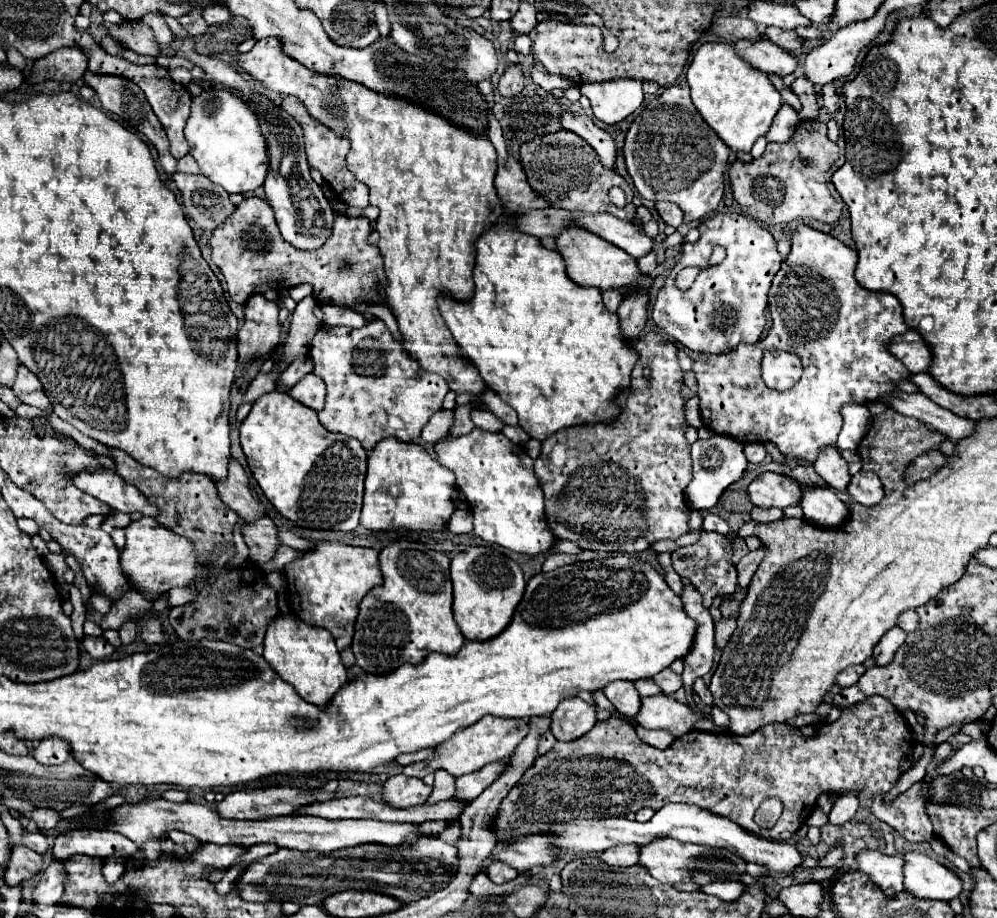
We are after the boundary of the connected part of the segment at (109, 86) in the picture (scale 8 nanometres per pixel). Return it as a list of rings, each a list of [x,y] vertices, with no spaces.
[[[87,71],[87,73],[83,75],[83,79],[85,79],[85,83],[87,83],[91,89],[95,89],[95,93],[97,93],[97,97],[99,97],[103,109],[107,109],[107,111],[119,115],[125,123],[129,123],[131,127],[135,127],[137,131],[141,131],[141,133],[157,147],[157,151],[159,151],[159,161],[161,161],[165,173],[167,173],[167,175],[173,175],[177,161],[175,161],[175,159],[171,157],[171,153],[169,153],[169,141],[167,141],[165,131],[161,129],[161,123],[157,121],[157,117],[155,117],[151,105],[147,103],[145,93],[143,93],[133,81],[129,81],[129,79],[125,79],[125,77],[117,77],[117,75],[99,75],[99,73]]]

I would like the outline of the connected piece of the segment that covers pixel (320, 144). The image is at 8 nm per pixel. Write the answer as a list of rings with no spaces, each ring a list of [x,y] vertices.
[[[285,97],[283,103],[281,103],[281,107],[285,107],[285,111],[289,111],[297,121],[301,121],[301,125],[303,125],[303,129],[305,129],[305,147],[307,147],[309,165],[323,175],[323,179],[335,189],[335,193],[337,193],[343,201],[347,201],[349,205],[355,205],[355,207],[367,207],[367,205],[369,205],[367,187],[365,187],[363,183],[359,183],[359,181],[349,173],[349,169],[345,167],[345,157],[347,157],[347,153],[349,153],[349,141],[345,141],[345,139],[337,137],[335,133],[331,133],[329,127],[313,121],[311,115],[305,113],[305,107],[303,107],[303,105],[301,105],[301,109],[297,109],[297,103],[301,103],[297,97]]]

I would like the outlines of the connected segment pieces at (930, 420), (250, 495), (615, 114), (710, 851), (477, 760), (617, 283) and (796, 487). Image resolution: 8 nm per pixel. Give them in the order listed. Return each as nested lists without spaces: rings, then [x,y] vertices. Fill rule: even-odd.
[[[901,393],[901,397],[893,397],[893,401],[883,401],[883,403],[897,409],[899,413],[905,413],[909,417],[915,417],[931,425],[953,443],[967,439],[971,433],[975,433],[977,427],[975,421],[967,417],[959,417],[949,409],[943,409],[923,393]]]
[[[229,459],[229,475],[225,479],[215,479],[213,483],[221,501],[231,507],[241,519],[253,521],[265,515],[265,507],[249,487],[249,477],[237,459]]]
[[[635,79],[589,83],[581,87],[581,93],[591,101],[595,117],[607,125],[623,121],[643,103],[641,81]]]
[[[659,837],[657,841],[651,841],[649,845],[641,847],[639,865],[645,865],[657,881],[669,883],[669,885],[675,885],[681,881],[693,881],[697,885],[709,885],[715,881],[733,881],[733,879],[741,879],[747,867],[743,859],[733,857],[725,851],[717,851],[715,847],[707,847],[707,845],[681,843],[673,837]]]
[[[483,717],[481,721],[477,721],[477,725],[469,725],[469,729],[461,729],[461,733],[455,733],[449,741],[445,741],[445,745],[437,745],[435,753],[431,757],[427,757],[425,761],[407,765],[403,769],[403,773],[411,775],[411,777],[419,777],[419,779],[429,775],[429,769],[431,771],[445,769],[453,777],[459,777],[459,775],[465,775],[465,773],[473,773],[473,771],[481,769],[483,765],[507,759],[509,753],[513,753],[513,749],[519,745],[521,737],[525,737],[525,733],[527,733],[527,721],[525,719]]]
[[[569,227],[567,233],[561,233],[557,237],[557,251],[563,253],[563,259],[567,263],[567,275],[581,287],[597,287],[601,291],[631,289],[631,285],[635,285],[641,279],[637,259],[581,227]]]
[[[767,471],[755,477],[749,485],[749,497],[757,507],[785,509],[801,501],[801,483],[793,477]]]

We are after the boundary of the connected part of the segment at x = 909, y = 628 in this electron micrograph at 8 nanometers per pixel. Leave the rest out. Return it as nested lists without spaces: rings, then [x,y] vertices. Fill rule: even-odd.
[[[915,609],[907,610],[899,615],[897,626],[907,633],[915,631],[919,626],[919,616]]]

